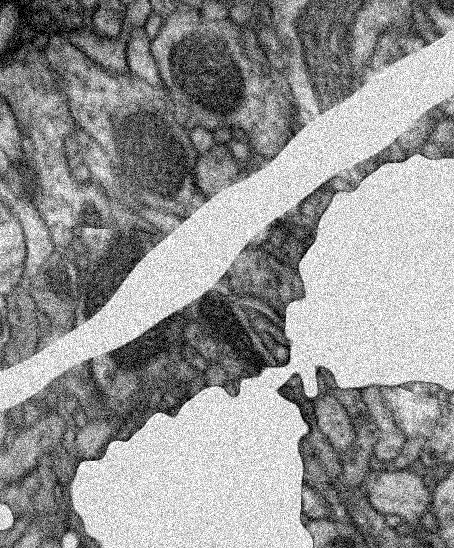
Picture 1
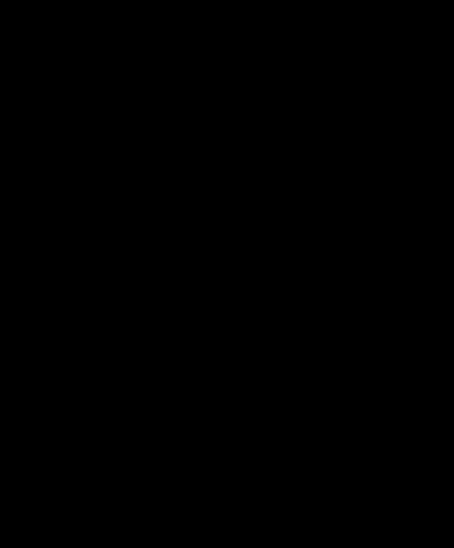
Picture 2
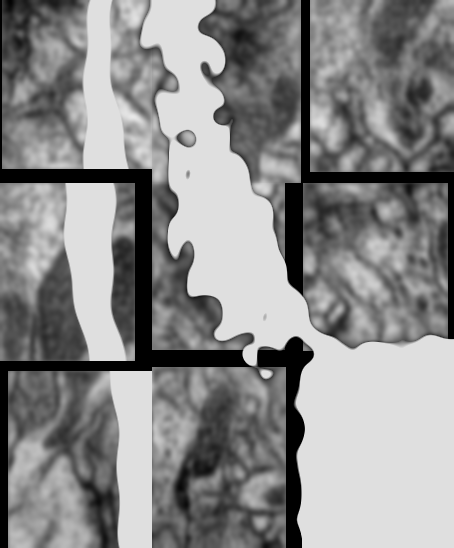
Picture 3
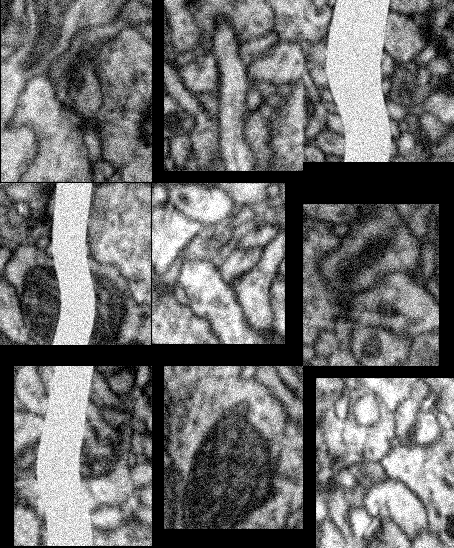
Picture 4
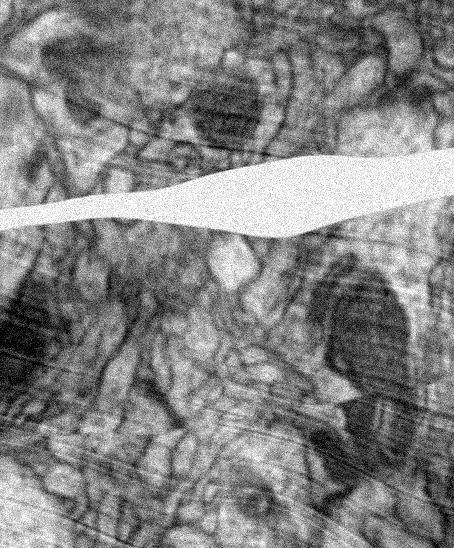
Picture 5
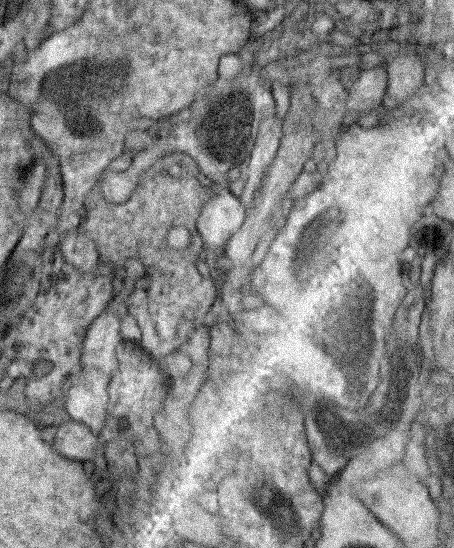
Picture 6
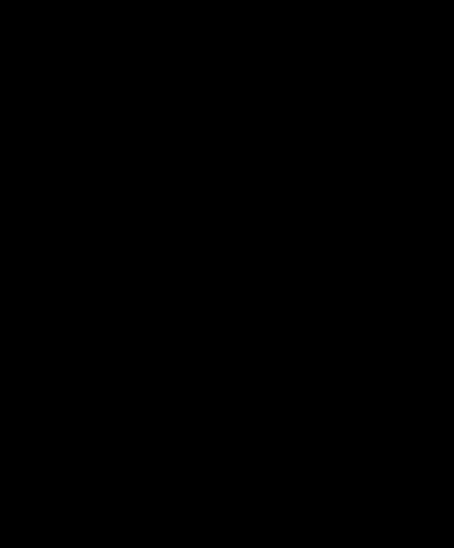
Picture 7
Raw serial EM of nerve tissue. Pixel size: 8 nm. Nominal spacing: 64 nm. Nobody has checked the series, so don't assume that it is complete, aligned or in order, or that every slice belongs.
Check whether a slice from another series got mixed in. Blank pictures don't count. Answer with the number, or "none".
none

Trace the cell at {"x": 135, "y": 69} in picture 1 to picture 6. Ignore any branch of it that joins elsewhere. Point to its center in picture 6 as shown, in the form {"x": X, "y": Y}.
{"x": 266, "y": 141}

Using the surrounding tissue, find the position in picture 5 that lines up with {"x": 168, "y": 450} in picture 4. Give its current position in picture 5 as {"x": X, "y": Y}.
{"x": 429, "y": 305}

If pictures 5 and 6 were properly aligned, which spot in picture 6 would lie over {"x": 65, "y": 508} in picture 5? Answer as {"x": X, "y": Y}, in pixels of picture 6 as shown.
{"x": 85, "y": 473}

